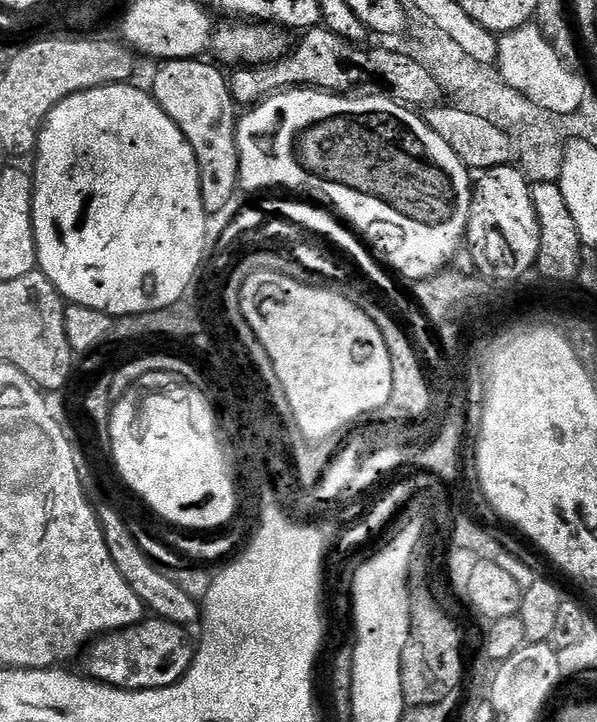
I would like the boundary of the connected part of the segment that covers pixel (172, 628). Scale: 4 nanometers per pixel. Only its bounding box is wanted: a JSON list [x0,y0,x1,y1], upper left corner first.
[87,618,194,692]

